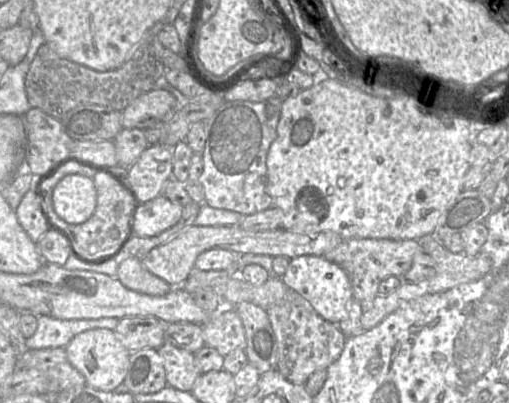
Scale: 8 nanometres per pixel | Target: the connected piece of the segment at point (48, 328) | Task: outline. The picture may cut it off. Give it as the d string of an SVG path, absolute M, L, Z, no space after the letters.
M46 315L37 316L35 333L26 339L28 349L66 347L79 333L96 328L115 330L119 319L58 319Z

